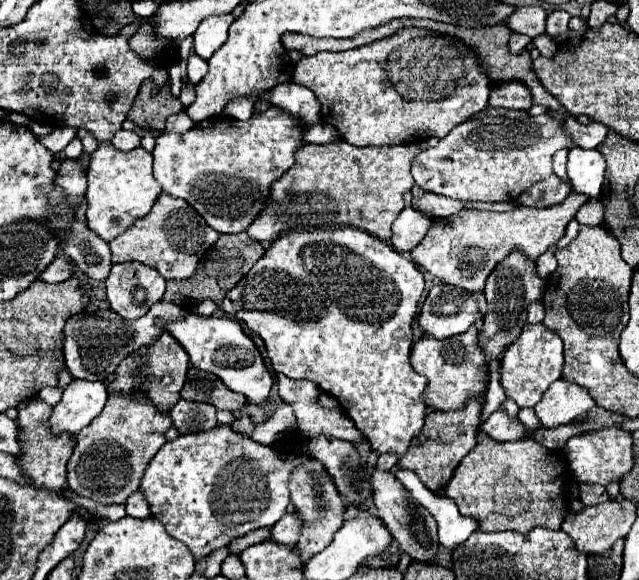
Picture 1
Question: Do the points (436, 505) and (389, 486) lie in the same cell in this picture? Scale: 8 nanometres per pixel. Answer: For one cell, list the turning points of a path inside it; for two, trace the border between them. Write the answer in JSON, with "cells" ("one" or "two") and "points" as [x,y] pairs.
{"cells":"two","points":[[394,469],[396,478],[412,494],[414,500],[424,506],[436,519],[439,543]]}

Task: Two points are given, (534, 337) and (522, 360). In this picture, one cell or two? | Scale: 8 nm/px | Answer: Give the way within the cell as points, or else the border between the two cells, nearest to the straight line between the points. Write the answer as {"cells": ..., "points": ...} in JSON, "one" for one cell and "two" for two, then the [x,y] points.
{"cells":"one","points":[[525,348]]}

